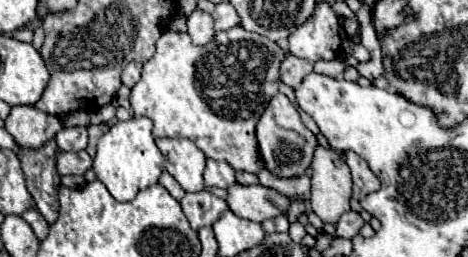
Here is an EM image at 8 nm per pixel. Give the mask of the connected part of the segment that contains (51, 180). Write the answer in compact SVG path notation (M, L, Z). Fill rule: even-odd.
M50 139L40 149L20 149L18 157L22 161L22 171L28 181L28 191L36 201L40 215L52 225L58 219L58 189L60 175L56 171L58 145Z

